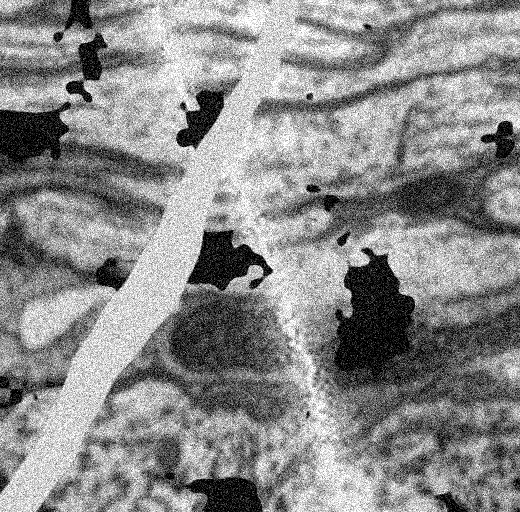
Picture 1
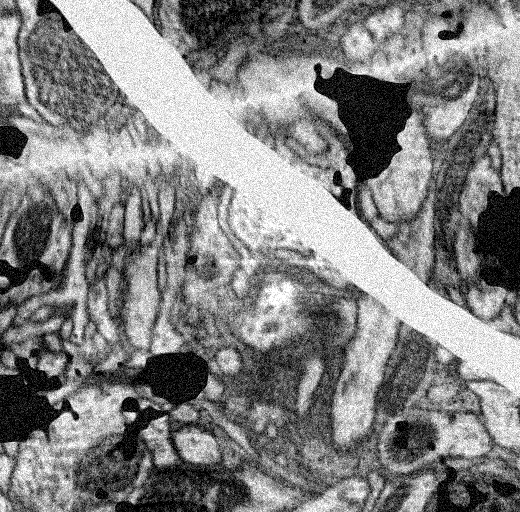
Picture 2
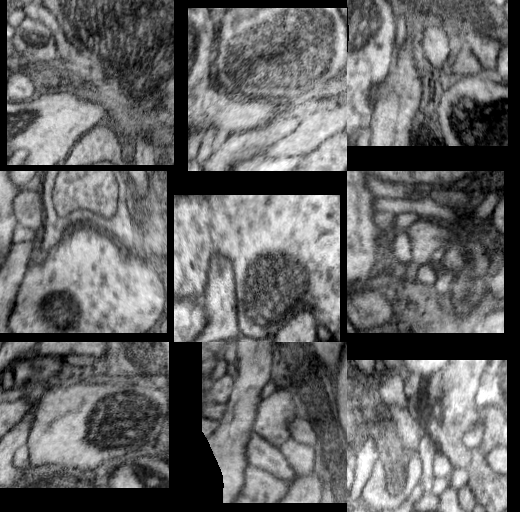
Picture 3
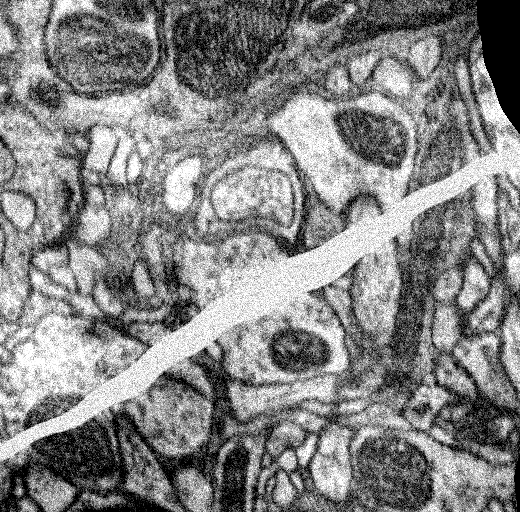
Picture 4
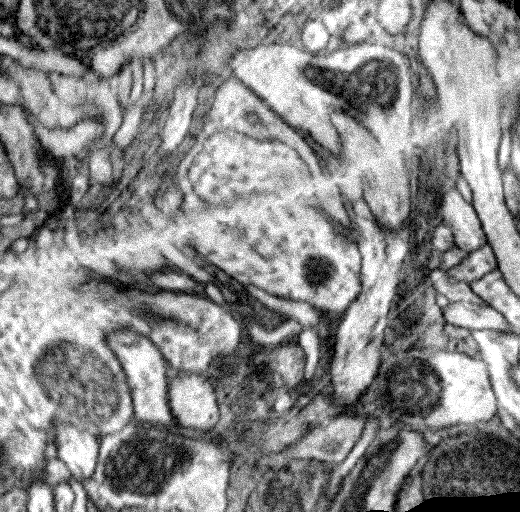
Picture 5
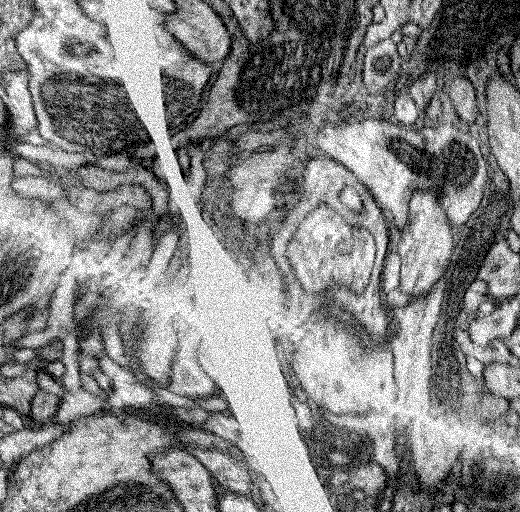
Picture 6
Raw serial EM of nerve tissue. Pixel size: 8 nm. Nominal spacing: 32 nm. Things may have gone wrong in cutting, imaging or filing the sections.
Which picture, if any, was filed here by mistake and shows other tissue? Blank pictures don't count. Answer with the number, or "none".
1

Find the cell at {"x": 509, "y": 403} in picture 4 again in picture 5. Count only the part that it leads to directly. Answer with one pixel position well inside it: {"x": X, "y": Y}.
{"x": 491, "y": 289}

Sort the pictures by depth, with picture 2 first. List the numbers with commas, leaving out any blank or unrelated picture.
2, 6, 5, 3, 4

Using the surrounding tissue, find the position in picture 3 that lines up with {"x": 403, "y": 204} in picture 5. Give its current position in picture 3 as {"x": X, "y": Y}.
{"x": 345, "y": 409}

